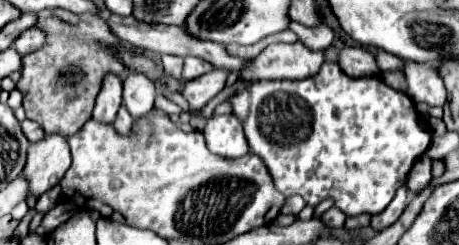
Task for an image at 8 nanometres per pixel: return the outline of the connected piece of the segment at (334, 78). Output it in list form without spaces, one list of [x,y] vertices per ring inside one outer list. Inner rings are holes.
[[[325,61],[317,77],[255,81],[251,93],[243,89],[229,101],[233,113],[241,117],[251,151],[265,161],[277,189],[285,197],[301,195],[313,207],[331,197],[335,207],[349,217],[381,213],[395,197],[395,191],[407,183],[417,157],[431,145],[431,133],[423,127],[415,103],[405,93],[395,91],[381,77],[349,77],[333,61]]]

